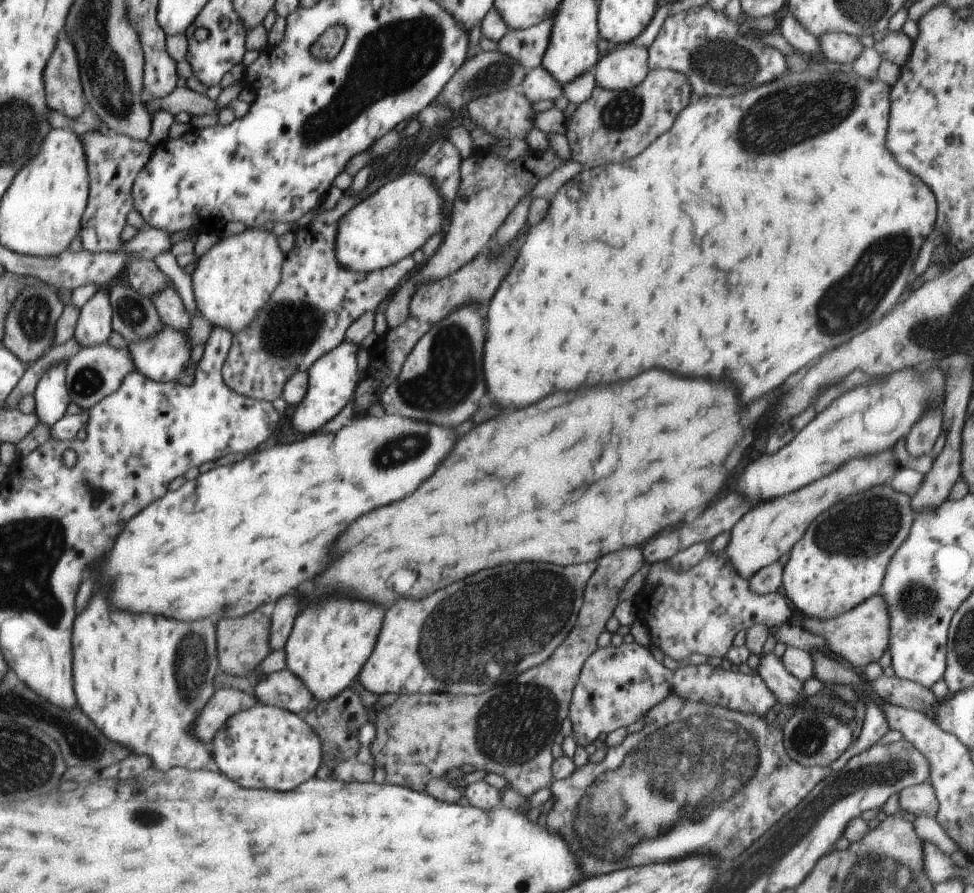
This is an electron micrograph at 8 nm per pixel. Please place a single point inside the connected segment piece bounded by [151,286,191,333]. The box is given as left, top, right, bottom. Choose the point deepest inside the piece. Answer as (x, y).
(171, 309)

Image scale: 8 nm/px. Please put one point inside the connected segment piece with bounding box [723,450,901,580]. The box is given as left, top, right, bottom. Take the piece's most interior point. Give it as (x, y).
(765, 534)

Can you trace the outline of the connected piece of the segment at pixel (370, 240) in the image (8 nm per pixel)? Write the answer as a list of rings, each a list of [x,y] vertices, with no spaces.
[[[406,172],[393,181],[388,181],[364,198],[356,208],[348,210],[344,218],[338,223],[338,234],[336,234],[336,260],[342,268],[356,270],[370,274],[374,270],[380,270],[400,262],[403,258],[412,257],[416,250],[420,250],[427,240],[434,234],[441,234],[442,227],[449,217],[444,214],[444,196],[440,196],[436,184],[422,176],[420,172]]]

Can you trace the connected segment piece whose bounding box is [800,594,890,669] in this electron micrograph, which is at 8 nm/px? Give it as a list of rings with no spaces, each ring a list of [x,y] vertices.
[[[880,594],[866,599],[851,611],[836,618],[818,620],[810,618],[810,616],[807,618],[801,616],[800,627],[806,628],[805,630],[808,630],[810,634],[822,636],[830,651],[840,654],[844,660],[860,669],[864,669],[870,662],[879,661],[882,654],[886,652],[888,640],[890,640],[890,614],[888,614],[888,606]]]

